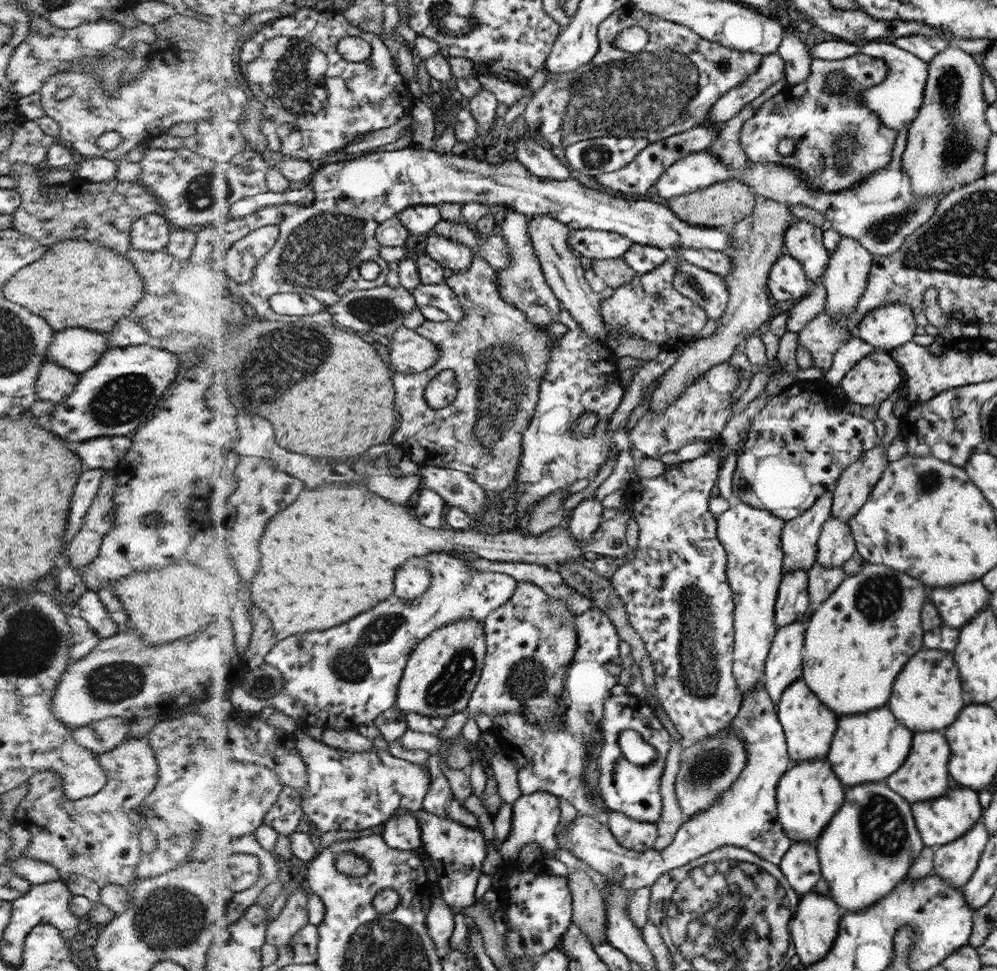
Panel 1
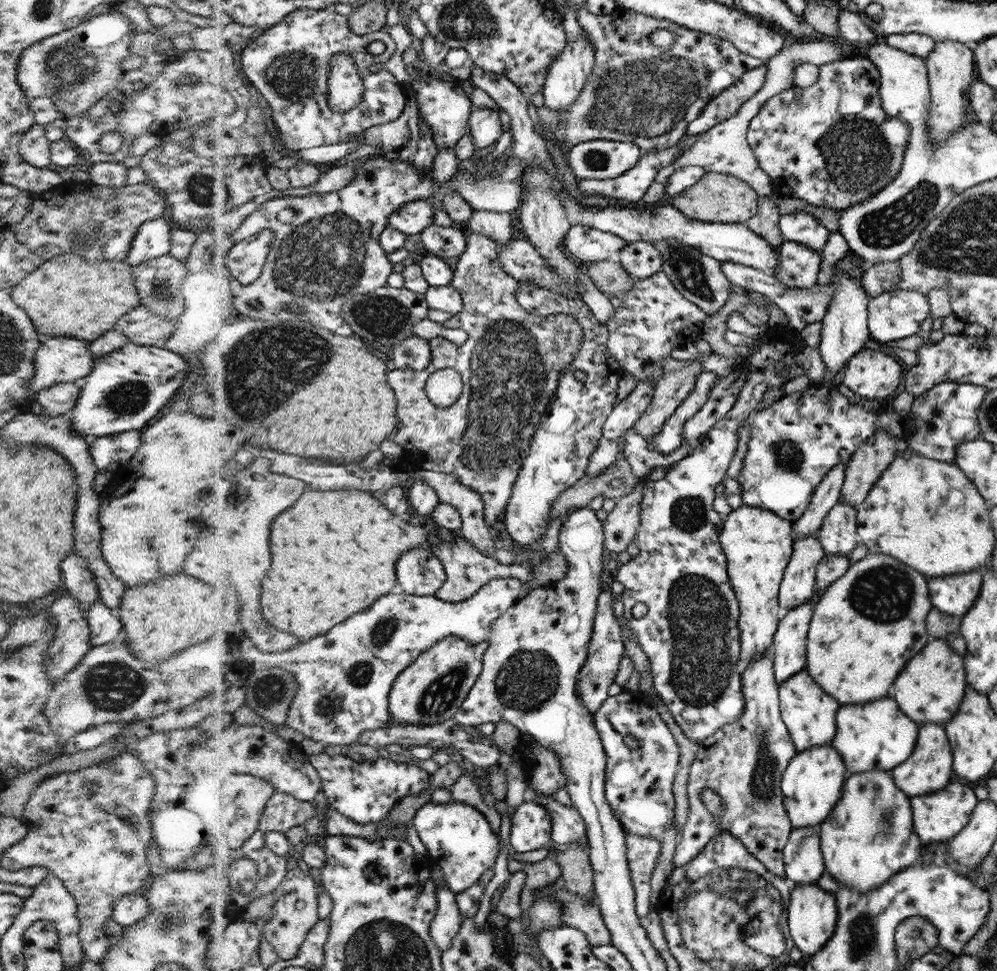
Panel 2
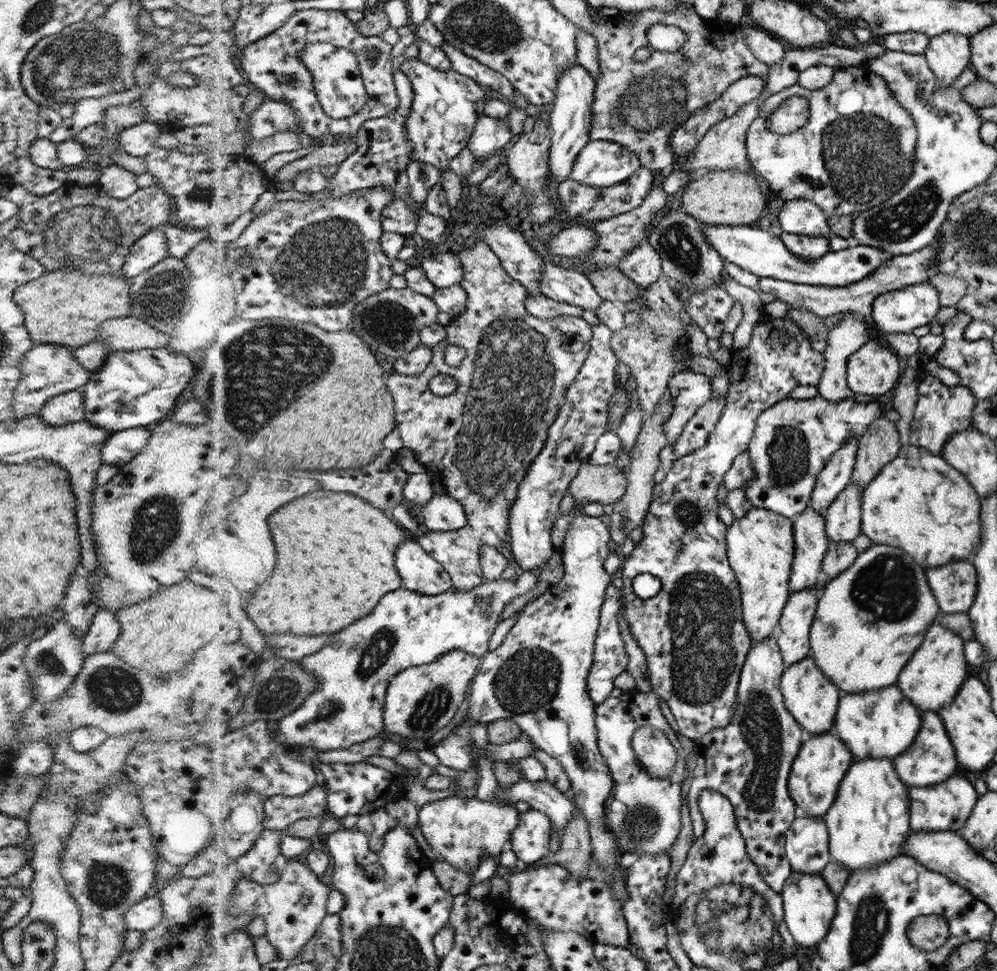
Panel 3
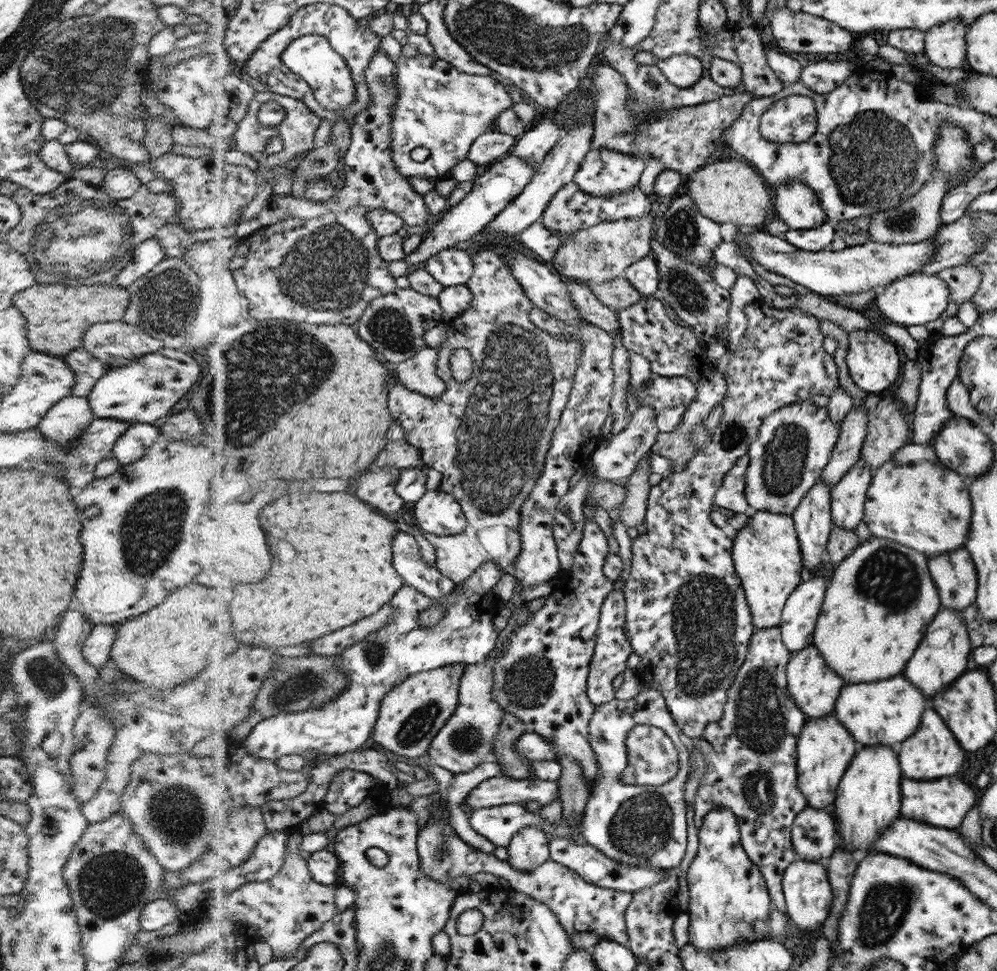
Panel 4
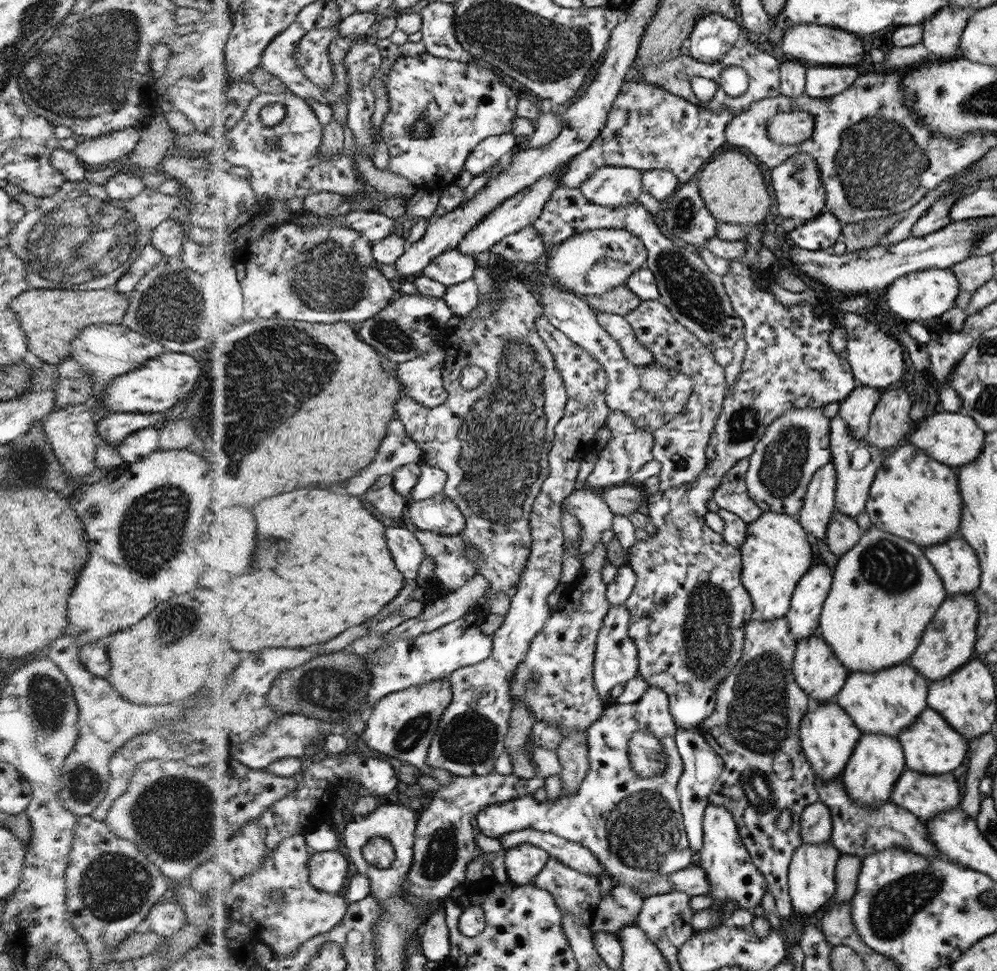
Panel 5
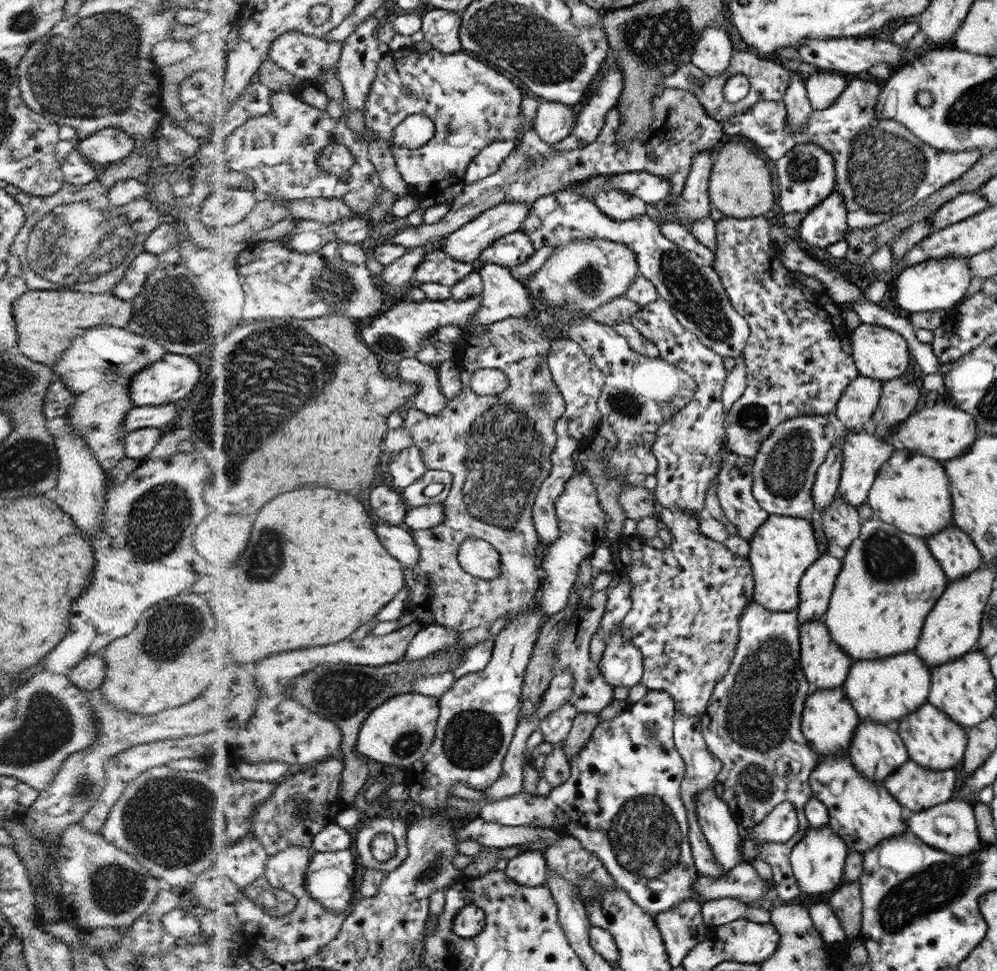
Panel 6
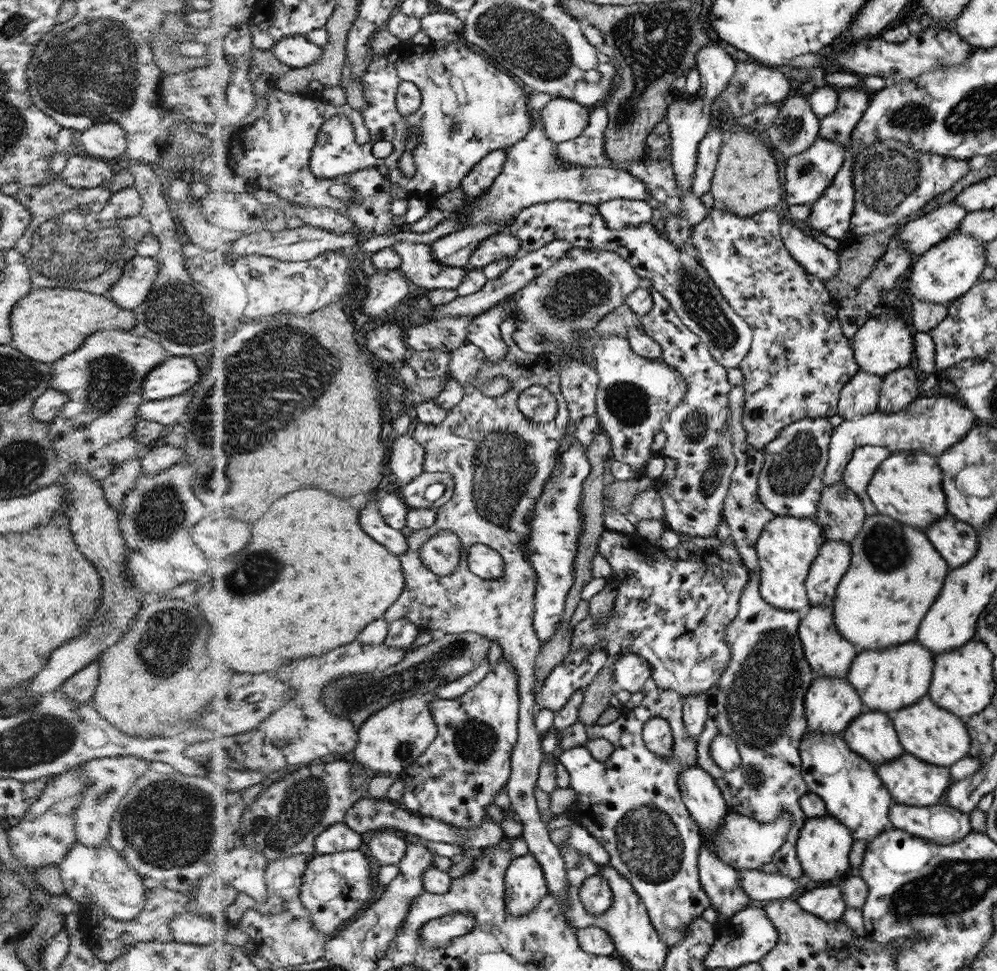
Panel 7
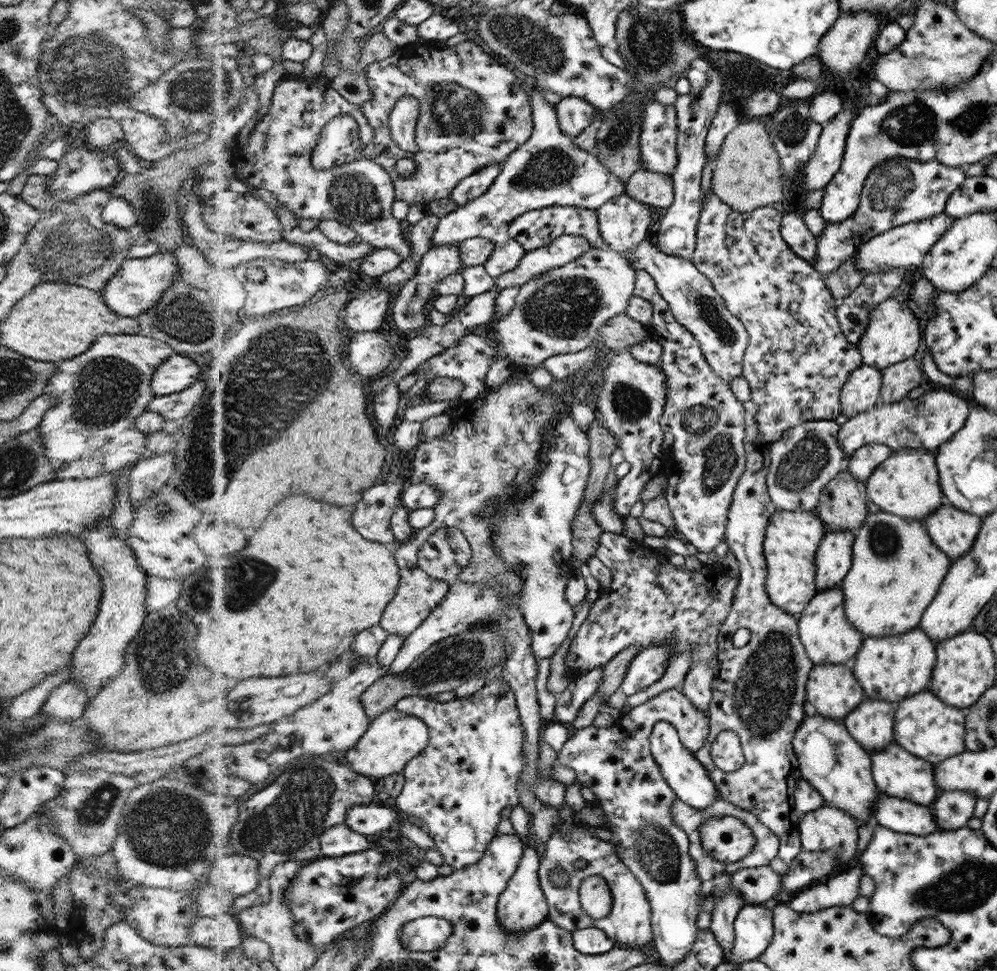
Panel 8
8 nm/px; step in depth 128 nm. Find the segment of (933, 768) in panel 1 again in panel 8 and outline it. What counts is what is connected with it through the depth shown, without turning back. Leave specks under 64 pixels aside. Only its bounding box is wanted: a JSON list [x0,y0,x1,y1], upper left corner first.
[896,690,964,764]

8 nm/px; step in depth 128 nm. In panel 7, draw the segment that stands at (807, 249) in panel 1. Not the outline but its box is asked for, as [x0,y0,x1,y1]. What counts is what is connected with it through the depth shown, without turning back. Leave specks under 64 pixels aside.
[784,137,845,207]

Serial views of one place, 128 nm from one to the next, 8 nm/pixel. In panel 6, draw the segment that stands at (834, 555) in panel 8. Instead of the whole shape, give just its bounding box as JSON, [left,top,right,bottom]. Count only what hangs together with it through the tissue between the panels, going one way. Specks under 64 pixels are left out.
[796,552,842,624]

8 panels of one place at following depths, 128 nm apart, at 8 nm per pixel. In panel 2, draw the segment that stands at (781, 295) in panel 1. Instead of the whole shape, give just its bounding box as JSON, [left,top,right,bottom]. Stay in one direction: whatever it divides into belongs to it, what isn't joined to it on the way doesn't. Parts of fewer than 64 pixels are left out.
[774,241,822,289]

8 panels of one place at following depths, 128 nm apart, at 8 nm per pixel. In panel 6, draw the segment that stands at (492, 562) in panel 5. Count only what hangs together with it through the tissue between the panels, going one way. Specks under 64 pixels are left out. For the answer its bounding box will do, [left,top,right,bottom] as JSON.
[404,308,565,632]

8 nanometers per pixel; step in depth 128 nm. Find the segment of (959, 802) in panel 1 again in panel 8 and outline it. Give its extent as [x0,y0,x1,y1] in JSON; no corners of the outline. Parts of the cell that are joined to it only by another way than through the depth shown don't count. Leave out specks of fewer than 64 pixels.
[870,741,940,806]

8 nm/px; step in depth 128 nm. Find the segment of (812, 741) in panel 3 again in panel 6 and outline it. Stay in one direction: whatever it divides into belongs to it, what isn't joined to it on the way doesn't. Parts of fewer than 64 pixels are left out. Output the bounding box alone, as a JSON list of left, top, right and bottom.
[801,687,859,755]

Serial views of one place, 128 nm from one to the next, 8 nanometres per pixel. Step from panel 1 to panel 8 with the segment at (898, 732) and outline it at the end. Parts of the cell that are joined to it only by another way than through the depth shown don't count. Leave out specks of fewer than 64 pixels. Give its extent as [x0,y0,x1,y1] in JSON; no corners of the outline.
[851,628,937,704]

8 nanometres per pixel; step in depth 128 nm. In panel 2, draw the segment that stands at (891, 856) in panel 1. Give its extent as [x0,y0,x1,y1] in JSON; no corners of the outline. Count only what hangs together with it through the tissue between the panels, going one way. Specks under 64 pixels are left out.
[818,769,924,892]

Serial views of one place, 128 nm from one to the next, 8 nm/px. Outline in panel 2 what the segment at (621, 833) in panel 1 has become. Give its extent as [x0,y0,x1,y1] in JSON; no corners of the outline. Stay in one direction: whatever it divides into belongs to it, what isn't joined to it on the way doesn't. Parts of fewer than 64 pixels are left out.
[625,833,661,917]

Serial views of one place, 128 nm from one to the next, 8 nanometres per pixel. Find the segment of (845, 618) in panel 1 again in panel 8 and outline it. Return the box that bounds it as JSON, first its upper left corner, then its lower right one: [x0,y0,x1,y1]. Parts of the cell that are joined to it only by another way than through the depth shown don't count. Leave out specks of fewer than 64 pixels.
[840,511,951,637]

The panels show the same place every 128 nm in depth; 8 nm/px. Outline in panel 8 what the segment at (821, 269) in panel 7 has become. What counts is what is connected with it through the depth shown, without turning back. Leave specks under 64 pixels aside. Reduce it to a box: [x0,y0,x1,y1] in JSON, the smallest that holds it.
[782,205,817,264]

